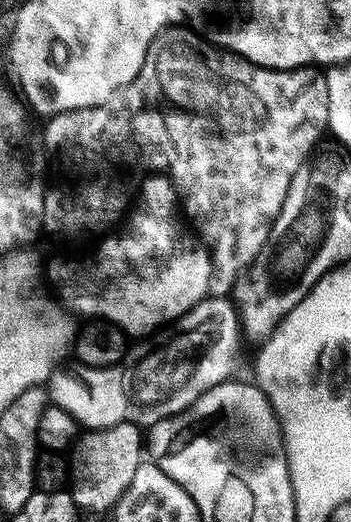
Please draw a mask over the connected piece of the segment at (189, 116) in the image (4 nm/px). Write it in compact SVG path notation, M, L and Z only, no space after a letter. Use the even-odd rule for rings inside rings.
M169 27L167 29L160 30L160 32L157 33L155 37L153 37L152 42L150 43L150 47L146 51L146 59L142 63L142 67L138 71L138 75L127 85L126 88L120 89L111 101L103 105L95 105L94 107L86 107L85 109L71 109L70 111L66 111L65 113L57 113L55 115L49 116L47 118L47 121L48 126L46 126L45 129L42 129L42 145L43 148L47 150L47 152L50 154L50 157L50 152L52 152L52 157L54 160L56 160L56 173L60 177L66 176L67 173L80 173L83 171L83 169L90 168L91 165L99 159L99 157L105 157L105 159L113 165L112 173L116 177L122 176L128 168L148 169L144 171L151 171L153 174L163 175L167 177L168 180L172 183L172 188L174 190L175 196L179 198L179 200L181 197L182 203L187 209L187 215L192 217L200 233L201 239L205 242L202 243L208 250L208 256L210 260L212 260L212 284L210 286L211 292L216 295L228 295L231 294L232 286L235 285L237 277L239 277L240 274L243 273L249 265L251 265L252 260L258 255L258 251L262 251L262 247L266 243L266 239L268 238L268 236L270 235L270 231L272 230L272 225L276 222L278 211L282 211L282 203L286 203L286 191L290 191L290 183L292 182L292 180L294 179L294 175L298 171L298 167L302 167L304 165L304 162L309 160L309 158L313 156L314 150L312 150L312 148L314 148L315 145L319 143L320 136L322 136L323 133L326 133L326 126L328 124L328 88L326 87L326 76L323 72L321 72L319 68L301 67L298 69L267 69L266 67L262 67L261 65L250 63L245 59L245 57L240 57L236 53L229 53L226 49L217 48L217 46L205 41L199 33L187 27Z

